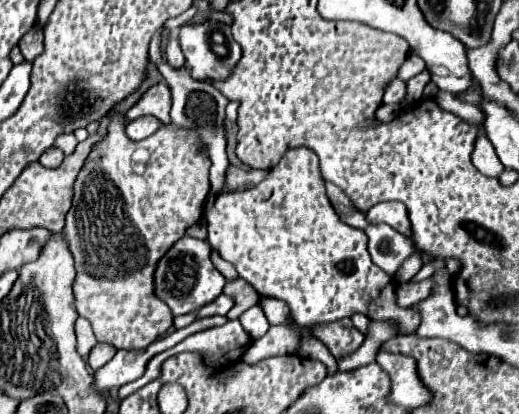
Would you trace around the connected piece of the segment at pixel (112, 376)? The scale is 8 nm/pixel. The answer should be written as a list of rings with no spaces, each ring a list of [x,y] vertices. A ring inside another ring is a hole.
[[[155,340],[153,344],[149,344],[143,350],[129,350],[129,352],[117,350],[117,354],[105,366],[101,366],[99,370],[93,372],[93,388],[97,392],[105,394],[105,392],[109,392],[113,388],[121,388],[123,384],[141,378],[143,372],[145,372],[147,362],[155,354],[159,354],[159,352],[163,352],[167,348],[171,348],[171,346],[159,346],[159,342]],[[125,354],[133,354],[133,360],[131,362],[125,360]]]

